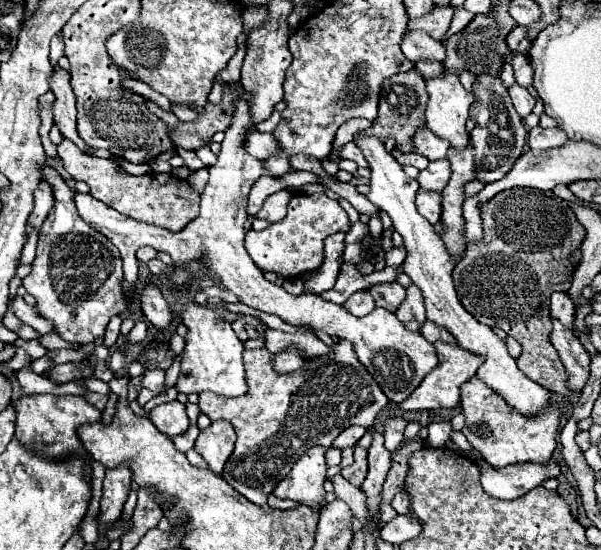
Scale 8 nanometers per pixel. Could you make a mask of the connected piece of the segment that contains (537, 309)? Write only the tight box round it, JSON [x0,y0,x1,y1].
[453,188,585,404]

